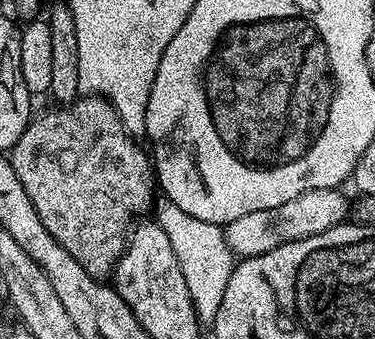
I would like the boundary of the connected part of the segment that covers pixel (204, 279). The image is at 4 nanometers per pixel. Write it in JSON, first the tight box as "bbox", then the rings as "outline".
{"bbox":[155,198,235,322],"outline":[[[164,198],[156,201],[155,223],[161,227],[163,234],[167,234],[171,250],[175,250],[175,258],[179,258],[179,270],[183,270],[183,279],[187,282],[198,320],[212,322],[215,314],[219,314],[219,305],[223,303],[223,293],[227,290],[235,263],[234,254],[227,246],[224,227],[191,218],[179,210],[175,202]]]}

